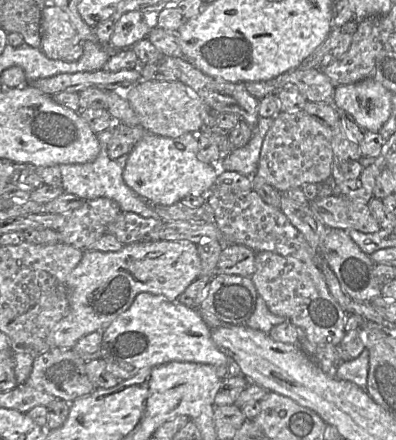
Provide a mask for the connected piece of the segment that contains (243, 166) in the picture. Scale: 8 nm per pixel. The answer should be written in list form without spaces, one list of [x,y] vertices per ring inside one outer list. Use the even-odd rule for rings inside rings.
[[[259,117],[257,125],[252,129],[250,140],[241,148],[236,148],[221,161],[221,169],[236,171],[245,176],[255,174],[263,139],[271,127],[274,118]]]

